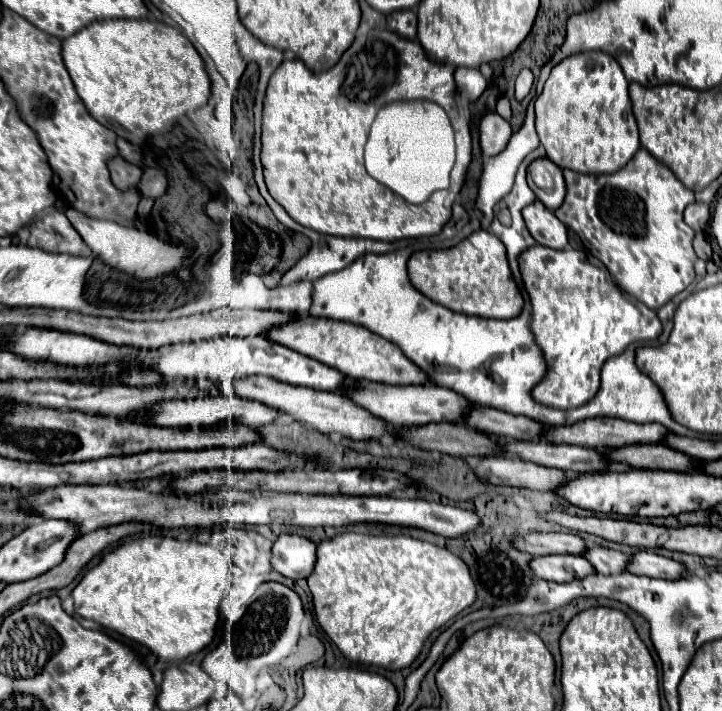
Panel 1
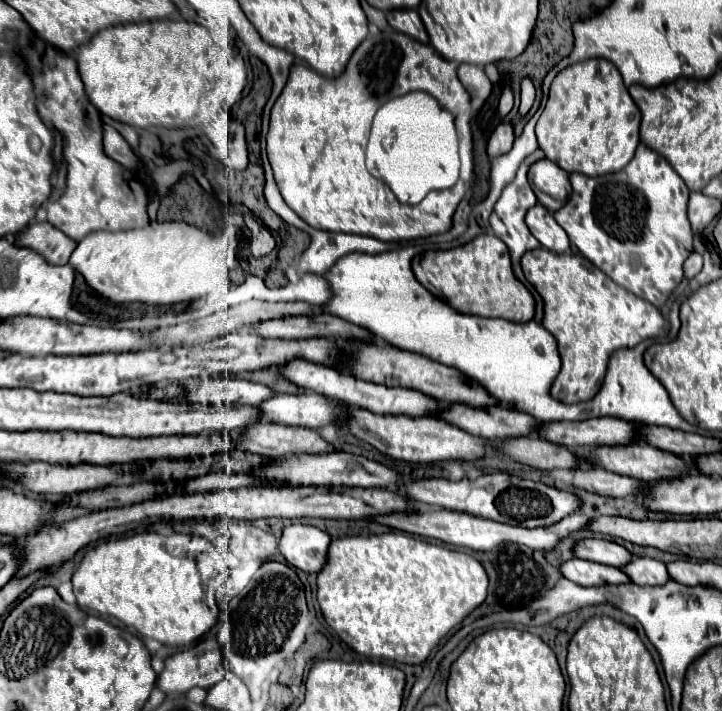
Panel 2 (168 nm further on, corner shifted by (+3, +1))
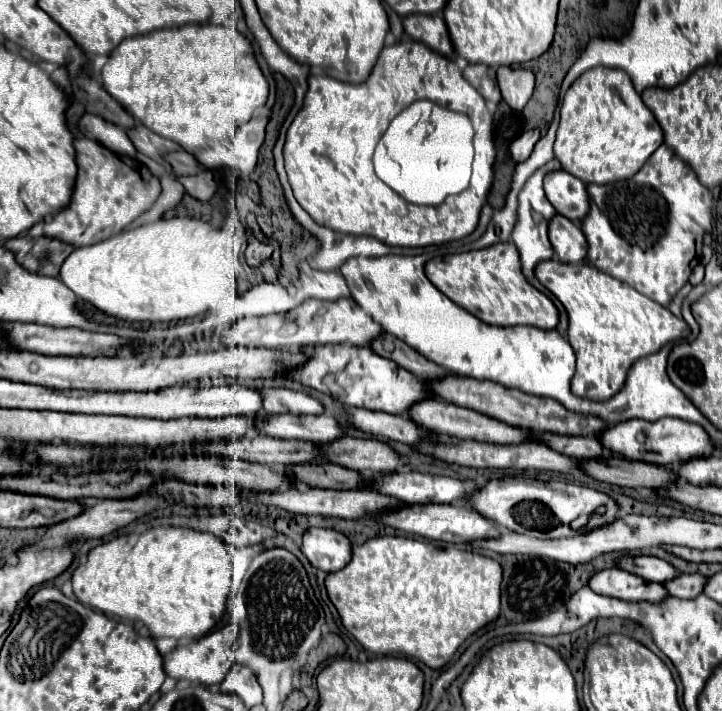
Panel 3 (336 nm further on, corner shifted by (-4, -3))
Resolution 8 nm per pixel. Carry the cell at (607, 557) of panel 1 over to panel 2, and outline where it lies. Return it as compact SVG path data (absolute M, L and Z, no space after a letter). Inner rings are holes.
M637 556L619 570L635 584L665 584L669 580L665 564L647 556Z

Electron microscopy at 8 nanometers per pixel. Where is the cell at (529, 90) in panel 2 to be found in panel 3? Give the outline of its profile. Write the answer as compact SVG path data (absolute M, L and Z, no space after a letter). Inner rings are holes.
M500 66L498 84L500 84L502 96L508 102L508 106L514 110L522 110L534 92L534 74L524 68Z

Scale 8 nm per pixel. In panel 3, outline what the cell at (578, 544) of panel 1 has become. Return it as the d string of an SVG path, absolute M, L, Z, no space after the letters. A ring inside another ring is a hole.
M622 556L618 560L618 566L636 576L642 576L644 580L660 582L660 584L680 576L680 570L676 570L670 562L654 558L654 556Z

